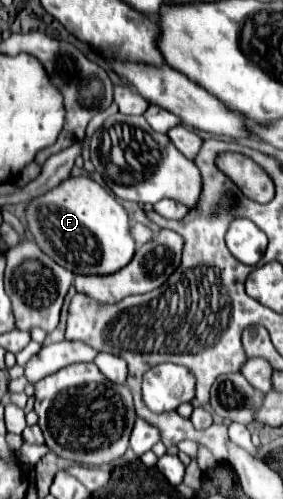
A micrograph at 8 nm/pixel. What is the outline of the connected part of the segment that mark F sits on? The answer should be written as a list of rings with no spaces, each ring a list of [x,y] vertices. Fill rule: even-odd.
[[[87,175],[69,177],[57,187],[49,189],[45,195],[31,199],[25,207],[25,225],[39,249],[75,275],[109,275],[111,271],[119,271],[121,267],[125,267],[125,263],[129,263],[129,259],[133,259],[135,255],[135,241],[129,235],[127,211],[117,203],[113,193],[105,191]]]

